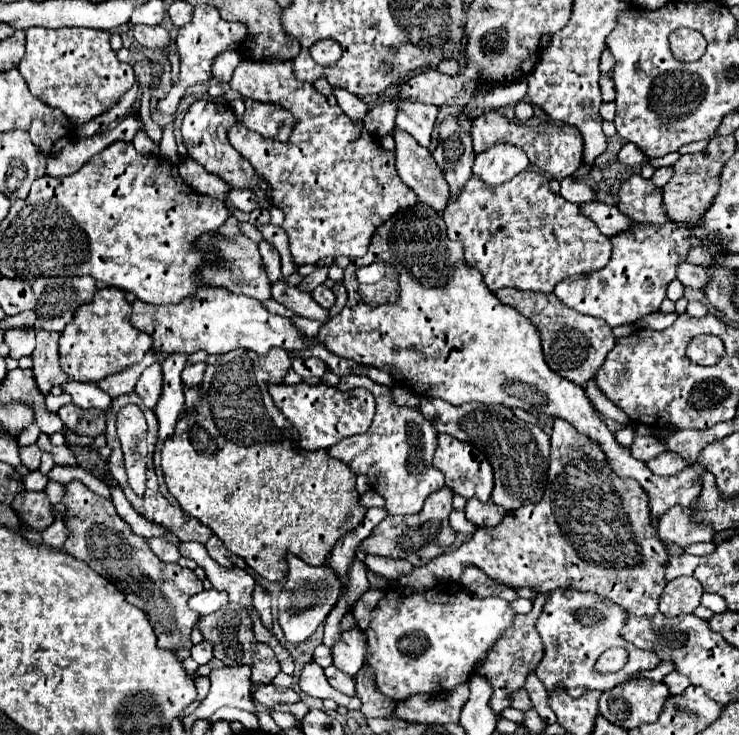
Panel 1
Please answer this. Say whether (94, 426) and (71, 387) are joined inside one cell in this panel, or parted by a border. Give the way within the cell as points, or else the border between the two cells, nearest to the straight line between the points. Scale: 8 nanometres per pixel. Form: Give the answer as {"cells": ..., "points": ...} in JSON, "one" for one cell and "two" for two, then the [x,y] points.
{"cells":"two","points":[[69,401],[71,403],[76,404],[76,406],[79,406],[80,408],[95,408],[105,411]]}

